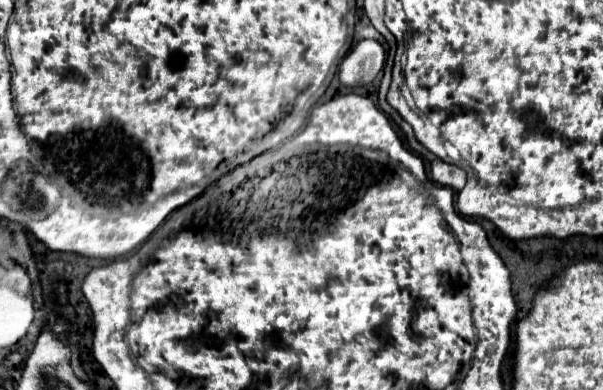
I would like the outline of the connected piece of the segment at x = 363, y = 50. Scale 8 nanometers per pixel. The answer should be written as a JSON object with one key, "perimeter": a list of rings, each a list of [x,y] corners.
{"perimeter":[[[371,38],[359,40],[339,64],[339,80],[343,86],[367,86],[383,68],[385,48]]]}

